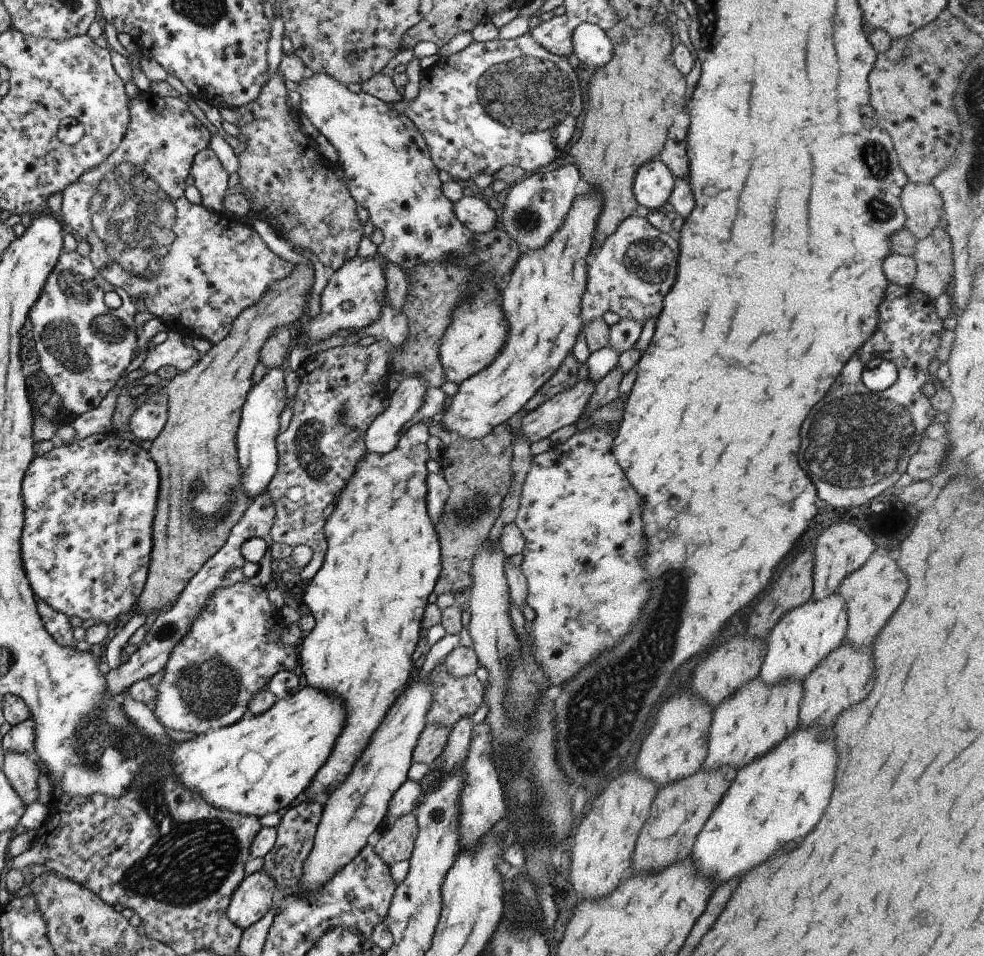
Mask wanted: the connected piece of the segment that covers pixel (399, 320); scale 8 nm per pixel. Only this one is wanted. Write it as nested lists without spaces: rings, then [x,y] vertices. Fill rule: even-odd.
[[[384,298],[380,304],[378,318],[371,325],[361,326],[358,330],[346,332],[355,334],[360,339],[367,336],[382,338],[392,345],[393,350],[396,350],[397,347],[405,343],[407,324],[403,313],[392,308]]]

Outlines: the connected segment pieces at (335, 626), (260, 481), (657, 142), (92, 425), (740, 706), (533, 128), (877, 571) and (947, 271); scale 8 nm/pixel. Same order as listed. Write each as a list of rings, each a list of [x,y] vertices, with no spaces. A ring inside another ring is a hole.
[[[419,422],[411,424],[403,434],[398,438],[396,445],[391,451],[382,454],[367,452],[356,465],[356,470],[353,472],[352,478],[345,484],[342,492],[338,495],[334,510],[328,516],[322,529],[325,541],[325,557],[323,565],[317,570],[317,573],[306,582],[303,588],[302,600],[306,605],[309,614],[315,619],[315,627],[301,638],[297,647],[298,666],[301,668],[301,673],[305,677],[307,687],[323,690],[325,693],[337,696],[343,704],[345,710],[345,724],[339,732],[335,743],[333,744],[329,757],[325,763],[317,770],[317,773],[310,781],[308,788],[303,793],[305,800],[319,804],[321,806],[326,802],[329,794],[327,789],[331,786],[337,789],[343,780],[349,775],[352,767],[360,760],[361,754],[369,745],[369,740],[376,732],[376,729],[382,724],[383,716],[388,712],[391,704],[401,695],[401,692],[406,688],[407,683],[411,680],[412,675],[416,671],[417,665],[412,665],[411,655],[414,652],[416,644],[419,640],[419,631],[421,630],[421,620],[424,614],[427,597],[432,593],[435,587],[435,582],[440,574],[441,560],[440,560],[440,545],[437,541],[437,536],[433,524],[428,518],[426,512],[425,498],[426,498],[426,461],[431,457],[426,448],[427,439],[430,437],[428,427],[425,423]]]
[[[279,367],[269,369],[259,382],[253,384],[242,405],[240,422],[236,431],[236,456],[241,470],[242,494],[249,500],[266,492],[277,469],[276,435],[279,429],[279,416],[288,402],[285,398],[283,373]]]
[[[659,21],[658,24],[646,25],[644,28],[635,29],[630,27],[629,25],[623,24],[619,22],[616,26],[613,26],[609,31],[606,32],[606,36],[609,38],[609,41],[612,45],[612,56],[605,65],[599,66],[599,68],[595,68],[592,76],[589,78],[587,84],[587,110],[585,110],[585,115],[583,116],[583,128],[581,129],[581,135],[577,139],[577,141],[569,148],[569,152],[562,156],[561,162],[562,164],[573,164],[573,166],[577,166],[578,173],[580,174],[581,185],[580,188],[595,190],[599,196],[601,196],[601,200],[603,200],[603,206],[601,207],[601,214],[599,214],[599,218],[597,218],[597,224],[595,225],[595,232],[592,235],[592,247],[599,248],[599,244],[602,244],[607,236],[613,235],[613,232],[617,229],[617,226],[623,220],[626,220],[629,216],[634,215],[635,210],[638,208],[637,202],[633,197],[632,185],[634,182],[634,177],[636,171],[650,159],[653,159],[655,156],[661,153],[663,149],[664,143],[666,142],[666,137],[668,134],[668,130],[671,128],[671,124],[673,122],[674,116],[684,110],[685,100],[683,100],[683,96],[685,96],[685,79],[682,75],[675,69],[675,66],[672,62],[672,48],[675,43],[674,40],[674,32],[670,26],[670,24],[664,24]]]
[[[111,389],[93,410],[72,418],[69,423],[75,430],[73,441],[84,439],[89,435],[113,432],[111,427],[111,414],[117,396],[118,395]]]
[[[757,676],[739,688],[729,699],[711,710],[708,748],[702,770],[710,772],[720,767],[732,767],[737,772],[776,748],[798,726],[801,696],[801,681],[794,679],[769,687],[763,685]]]
[[[529,33],[523,36],[513,36],[511,39],[501,39],[499,36],[496,39],[485,42],[472,41],[463,50],[454,53],[448,57],[439,57],[437,62],[419,72],[418,94],[410,101],[403,99],[397,100],[391,106],[394,107],[397,114],[403,114],[405,118],[409,118],[415,126],[415,130],[421,134],[429,153],[429,158],[433,162],[433,166],[439,171],[443,170],[449,174],[451,180],[456,180],[460,184],[471,183],[473,177],[479,174],[491,176],[499,168],[505,164],[519,166],[522,170],[532,171],[540,167],[550,164],[557,157],[561,156],[565,144],[569,142],[571,134],[575,129],[577,116],[583,108],[583,100],[581,100],[581,90],[577,83],[577,76],[573,72],[573,60],[566,57],[555,56],[547,50],[543,50],[540,44],[535,44]]]
[[[883,548],[876,550],[869,559],[852,574],[849,574],[838,587],[838,596],[846,609],[846,634],[844,641],[853,648],[869,646],[877,632],[885,626],[889,616],[895,612],[903,594],[907,590],[905,576],[897,570],[895,562],[889,558],[889,552]]]
[[[936,226],[926,238],[917,241],[911,258],[916,269],[911,286],[933,301],[952,279],[952,251],[946,230]]]

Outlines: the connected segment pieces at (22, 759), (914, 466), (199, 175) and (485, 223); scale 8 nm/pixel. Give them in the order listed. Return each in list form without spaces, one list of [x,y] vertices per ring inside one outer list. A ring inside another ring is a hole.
[[[5,751],[1,771],[25,806],[35,802],[36,781],[40,774],[35,761],[31,761],[24,753]]]
[[[931,424],[922,433],[918,450],[906,465],[905,473],[913,480],[927,480],[937,474],[939,462],[945,456],[945,430],[941,424]]]
[[[209,147],[200,150],[194,156],[190,174],[201,196],[201,206],[211,212],[226,214],[222,202],[229,173],[223,170],[221,162]]]
[[[463,195],[453,204],[453,214],[472,233],[484,233],[499,226],[498,212],[490,209],[480,195]]]

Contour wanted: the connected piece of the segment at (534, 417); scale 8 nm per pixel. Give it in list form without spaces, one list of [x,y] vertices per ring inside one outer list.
[[[581,375],[574,386],[553,395],[546,402],[543,402],[535,411],[529,411],[525,415],[521,412],[515,414],[511,420],[505,422],[513,430],[514,435],[522,435],[530,444],[548,438],[559,428],[576,424],[586,410],[586,405],[590,402],[594,392],[594,382],[587,376]]]

